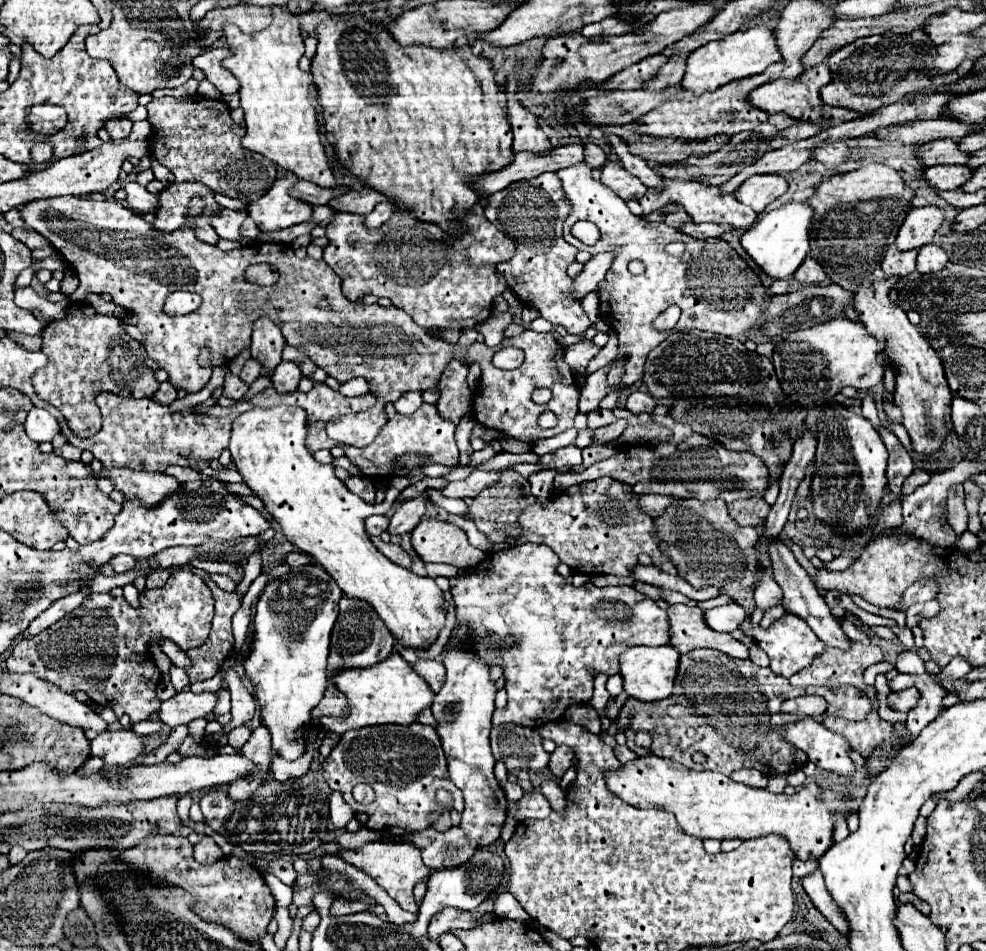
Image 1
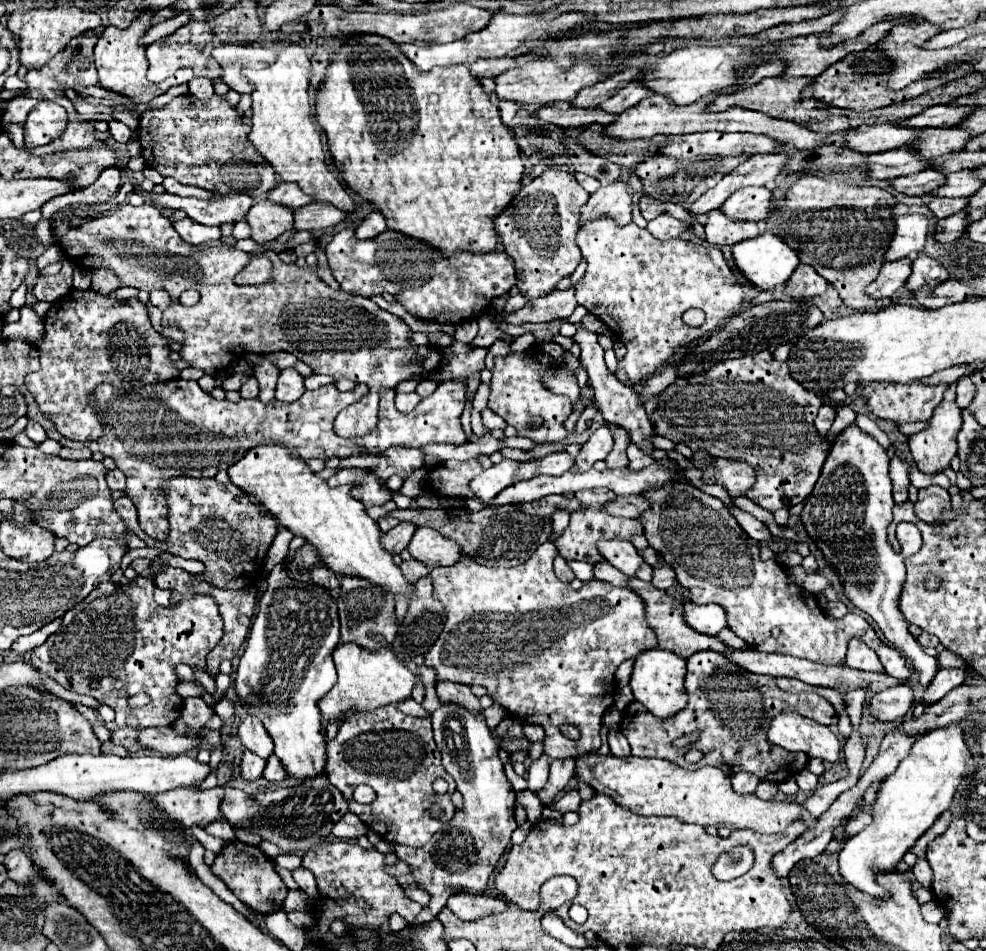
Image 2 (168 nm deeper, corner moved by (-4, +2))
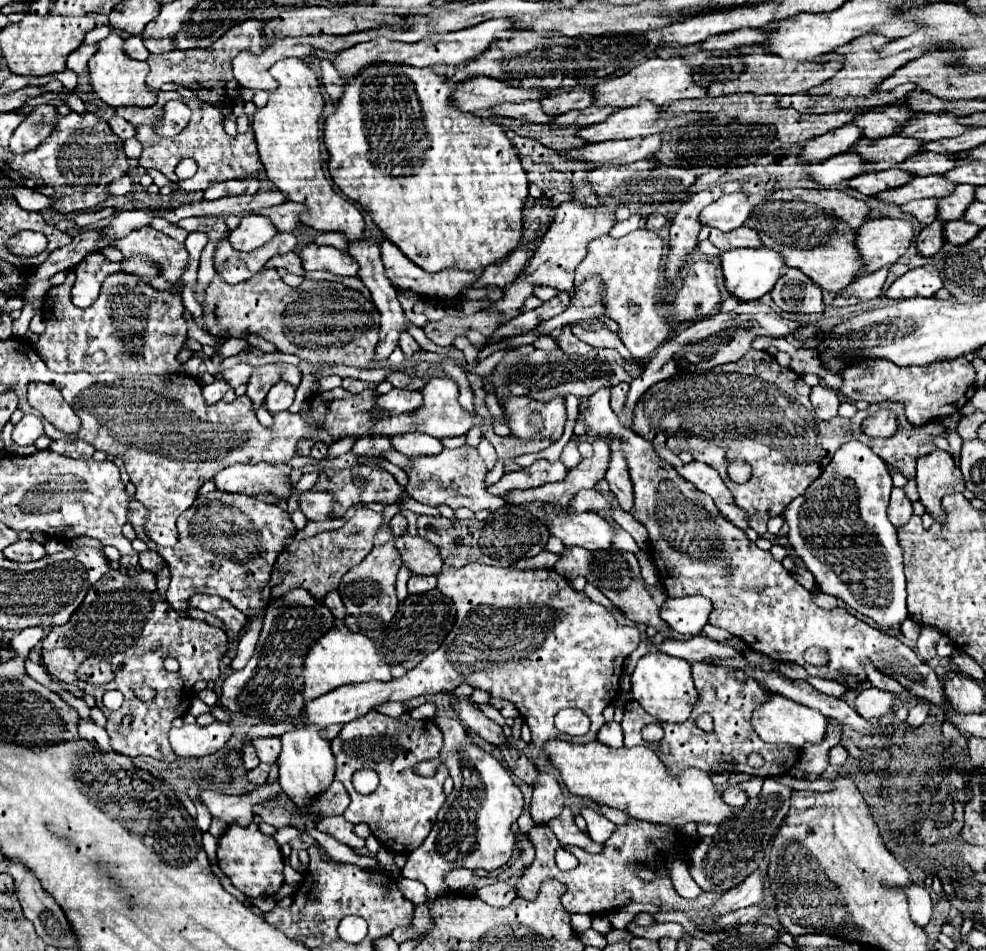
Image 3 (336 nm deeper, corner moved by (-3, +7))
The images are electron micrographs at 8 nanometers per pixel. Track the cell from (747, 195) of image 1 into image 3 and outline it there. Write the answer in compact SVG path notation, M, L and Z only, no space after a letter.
M727 193L701 211L701 223L721 231L731 231L741 227L749 219L751 211L753 203L749 203L747 193Z

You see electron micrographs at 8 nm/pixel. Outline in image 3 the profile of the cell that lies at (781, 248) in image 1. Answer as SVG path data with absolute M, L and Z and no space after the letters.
M765 245L757 247L757 249L755 247L739 247L739 249L721 253L721 267L723 267L723 275L725 275L727 289L731 291L731 295L739 297L741 301L751 301L751 299L763 297L765 293L769 293L773 289L773 285L781 277L785 259L779 251L773 251Z

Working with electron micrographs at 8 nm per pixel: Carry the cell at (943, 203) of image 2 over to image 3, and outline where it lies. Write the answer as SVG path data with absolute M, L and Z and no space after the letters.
M919 199L919 201L911 201L907 205L901 205L901 209L913 217L919 219L921 225L929 225L935 217L937 217L937 199Z

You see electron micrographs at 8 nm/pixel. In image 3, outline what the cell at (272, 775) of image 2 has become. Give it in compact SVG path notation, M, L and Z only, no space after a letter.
M259 763L259 767L255 767L253 771L247 773L247 779L251 783L257 783L257 785L265 785L267 783L267 777L269 777L269 771L271 771L271 763Z

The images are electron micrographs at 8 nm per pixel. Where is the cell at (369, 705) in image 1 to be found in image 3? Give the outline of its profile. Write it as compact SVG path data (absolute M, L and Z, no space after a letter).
M337 625L329 635L323 635L309 651L305 659L305 687L303 695L313 701L341 685L363 683L363 681L391 681L391 665L387 665L377 653L373 641L361 633L351 633L347 627Z

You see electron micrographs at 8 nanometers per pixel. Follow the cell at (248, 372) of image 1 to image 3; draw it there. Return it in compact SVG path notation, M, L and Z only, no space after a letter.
M219 377L219 379L215 379L211 385L203 387L203 397L205 397L207 403L215 403L215 401L219 401L229 389L231 389L231 385L229 385L223 377Z

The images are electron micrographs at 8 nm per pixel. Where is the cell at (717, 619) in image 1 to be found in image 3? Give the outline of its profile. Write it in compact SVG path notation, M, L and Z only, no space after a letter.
M701 595L673 597L665 601L665 607L661 607L661 617L677 633L699 635L703 627L709 623L711 611L713 603Z

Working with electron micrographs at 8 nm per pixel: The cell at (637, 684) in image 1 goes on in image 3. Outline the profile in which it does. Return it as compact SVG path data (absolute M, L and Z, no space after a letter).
M651 651L643 655L631 675L631 695L655 721L681 723L689 719L697 701L697 691L691 679L691 665L685 663L685 659L671 657L663 651Z

